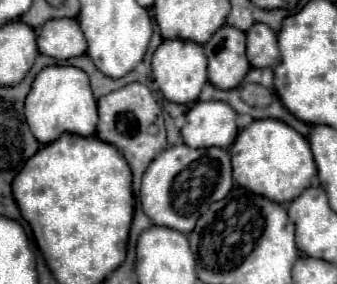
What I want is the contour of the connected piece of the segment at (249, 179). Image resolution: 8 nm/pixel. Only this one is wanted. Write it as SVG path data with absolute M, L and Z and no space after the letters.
M258 119L242 129L228 149L232 157L234 181L256 195L262 195L274 203L290 203L306 187L310 187L316 175L310 143L296 129L278 119Z

